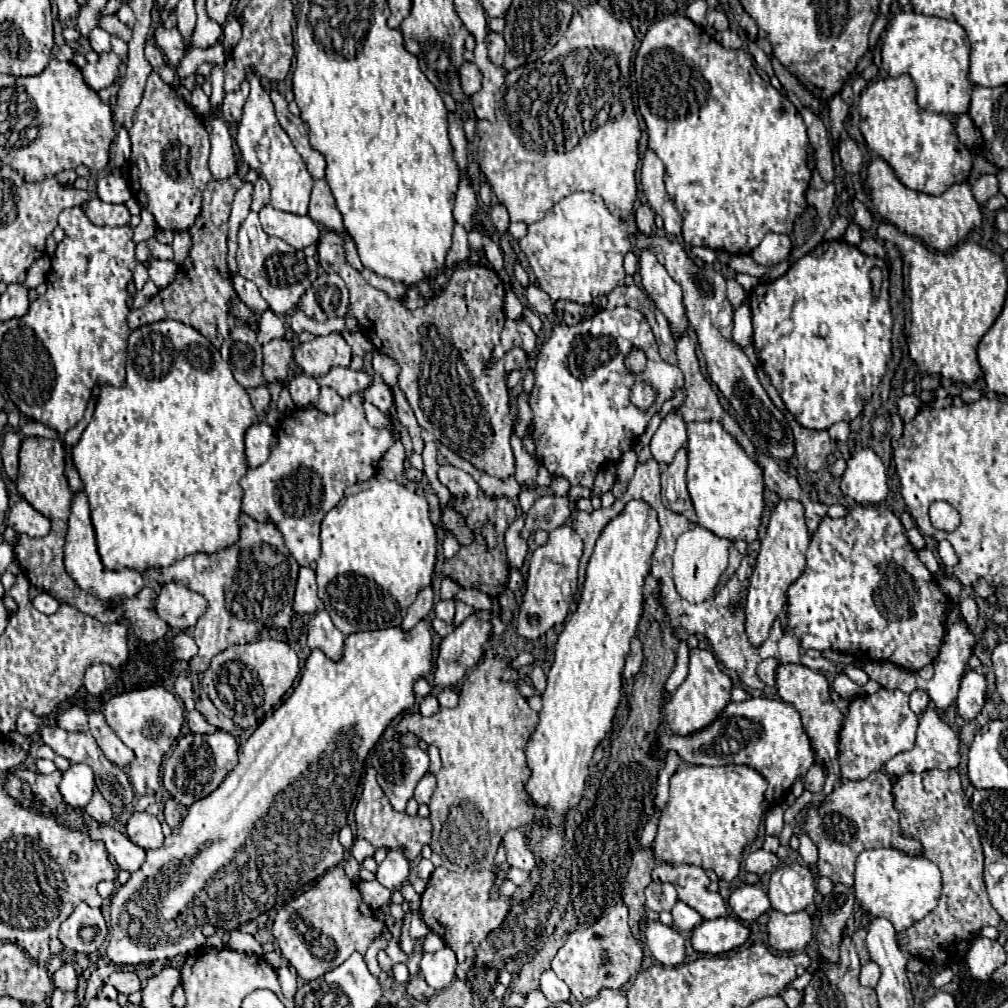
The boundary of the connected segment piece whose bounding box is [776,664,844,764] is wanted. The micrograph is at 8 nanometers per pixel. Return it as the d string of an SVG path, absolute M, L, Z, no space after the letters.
M780 664L776 676L776 688L778 688L778 696L784 702L794 704L796 710L800 712L804 728L812 740L816 760L830 764L838 754L838 740L840 740L838 736L840 736L840 724L844 722L844 716L830 698L828 680L820 672L814 672L802 664Z

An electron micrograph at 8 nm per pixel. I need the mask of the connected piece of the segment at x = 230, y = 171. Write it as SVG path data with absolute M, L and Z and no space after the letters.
M204 118L204 124L212 140L212 156L208 162L212 178L226 180L228 176L234 176L238 170L232 136L228 132L228 126L220 118Z

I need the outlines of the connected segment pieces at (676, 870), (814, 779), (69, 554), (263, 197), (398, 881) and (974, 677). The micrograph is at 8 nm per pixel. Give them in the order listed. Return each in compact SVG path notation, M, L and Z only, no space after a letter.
M662 862L652 870L652 880L674 884L678 900L694 908L704 920L730 916L726 900L720 896L720 892L708 890L710 878L698 866L688 866L688 864L676 866Z
M816 764L816 766L812 766L812 768L808 770L806 778L804 778L806 790L810 790L810 792L814 792L814 794L822 792L822 784L824 784L824 780L826 780L826 776L824 776L822 768L820 768L818 764Z
M74 492L72 498L72 508L70 508L70 518L68 518L68 534L66 534L66 544L64 544L64 566L66 572L72 576L76 586L100 600L112 600L112 598L132 598L142 586L144 578L142 574L134 570L122 570L122 572L112 572L106 570L96 548L96 538L94 538L94 528L90 522L90 508L88 508L88 498L86 494Z
M260 176L260 178L254 182L254 192L252 192L252 212L260 212L260 208L268 204L268 196L270 196L270 186L268 186L268 182Z
M390 850L386 860L378 866L376 878L382 886L390 890L400 890L402 884L408 882L408 874L410 874L410 868L408 868L408 860L404 858L404 854Z
M968 670L960 682L960 694L956 698L958 714L964 720L976 718L984 704L984 694L986 694L986 678L980 672Z

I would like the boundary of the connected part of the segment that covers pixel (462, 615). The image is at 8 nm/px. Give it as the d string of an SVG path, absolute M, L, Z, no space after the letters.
M456 602L456 616L454 616L454 626L460 626L468 616L472 616L476 610L462 604L462 602Z

